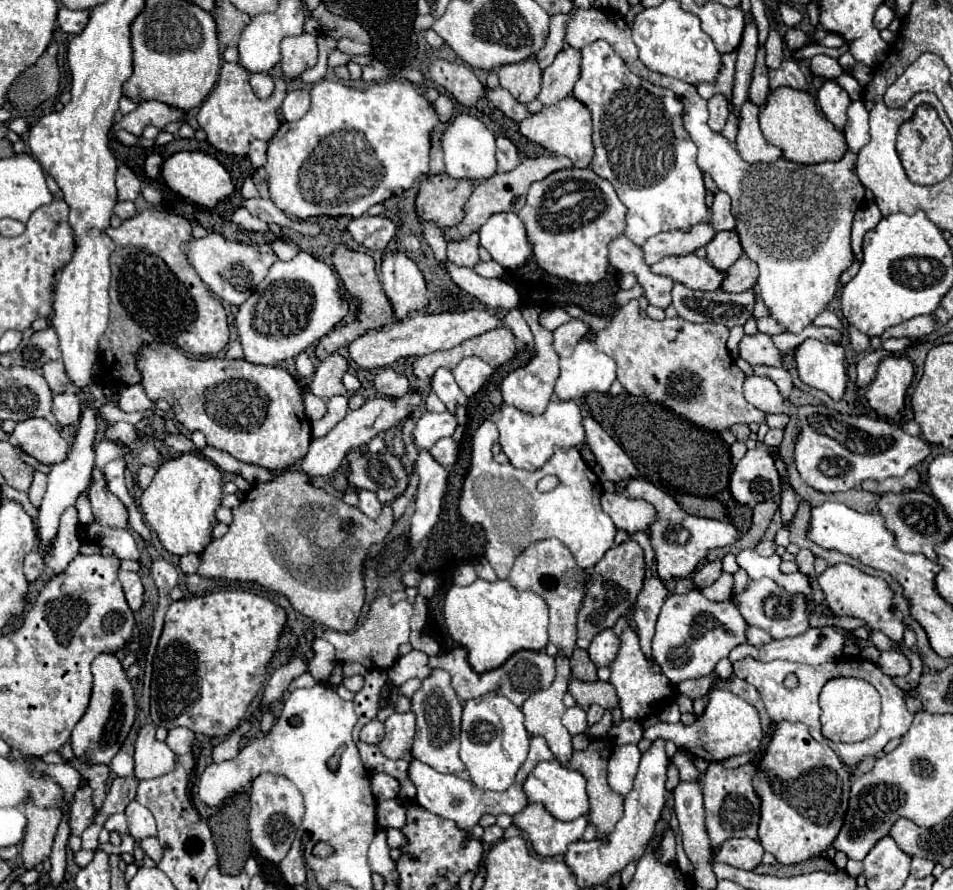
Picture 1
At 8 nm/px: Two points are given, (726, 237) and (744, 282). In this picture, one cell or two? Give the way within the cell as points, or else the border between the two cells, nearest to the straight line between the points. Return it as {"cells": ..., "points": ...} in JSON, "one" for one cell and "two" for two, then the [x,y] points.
{"cells":"two","points":[[723,272],[744,254]]}

